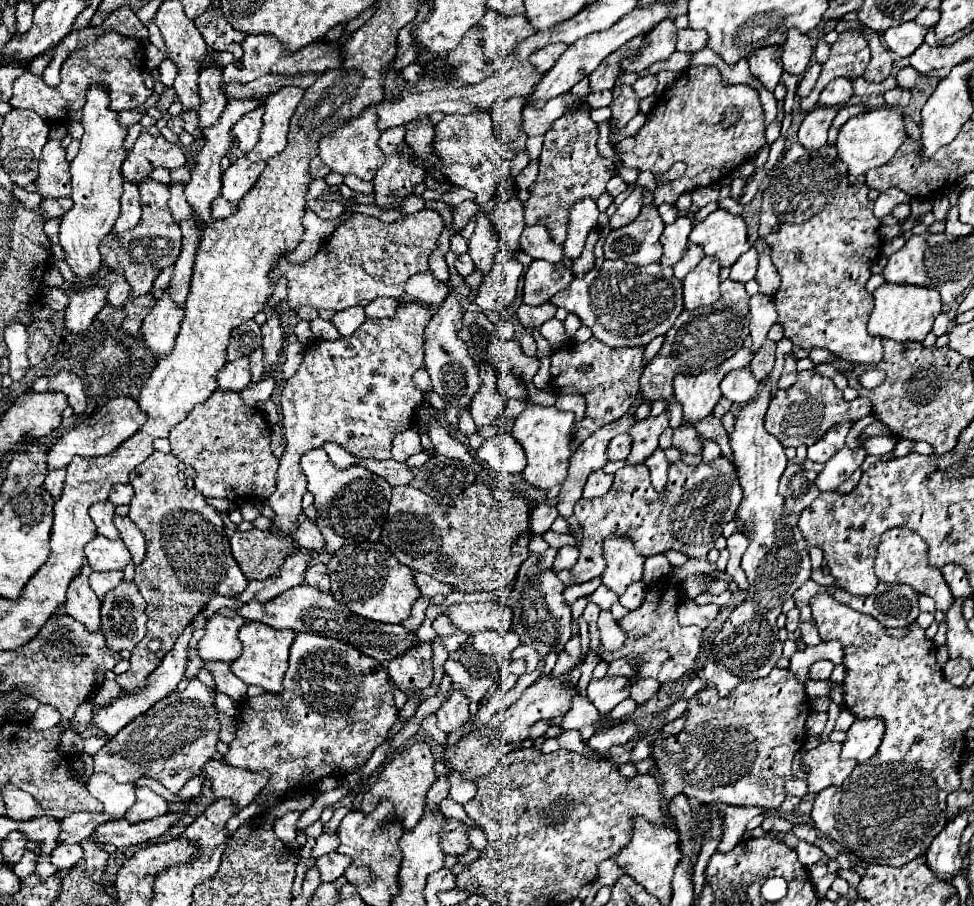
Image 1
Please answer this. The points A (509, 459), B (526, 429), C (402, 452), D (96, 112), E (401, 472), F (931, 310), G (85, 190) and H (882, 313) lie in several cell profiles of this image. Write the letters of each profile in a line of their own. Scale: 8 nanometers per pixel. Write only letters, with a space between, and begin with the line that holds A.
A
B
C
D G
E
F H

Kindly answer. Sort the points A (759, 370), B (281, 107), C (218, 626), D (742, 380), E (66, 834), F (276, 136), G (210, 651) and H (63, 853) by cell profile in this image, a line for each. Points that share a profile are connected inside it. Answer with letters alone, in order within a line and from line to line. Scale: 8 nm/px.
A
B F
C G
D
E
H

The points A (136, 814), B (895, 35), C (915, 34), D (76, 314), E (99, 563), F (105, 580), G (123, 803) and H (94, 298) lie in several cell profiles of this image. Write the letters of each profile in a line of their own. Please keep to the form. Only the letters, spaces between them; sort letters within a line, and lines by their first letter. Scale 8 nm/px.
A
B C
D H
E
F
G

